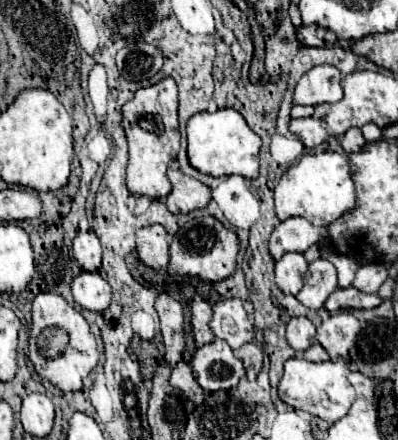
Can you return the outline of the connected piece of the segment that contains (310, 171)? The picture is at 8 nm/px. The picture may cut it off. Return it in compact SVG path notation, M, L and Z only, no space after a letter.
M337 152L303 154L301 160L281 176L275 188L275 210L281 222L293 216L301 216L307 218L313 226L325 226L341 218L353 206L355 206L355 188L349 176L349 162L347 156Z

